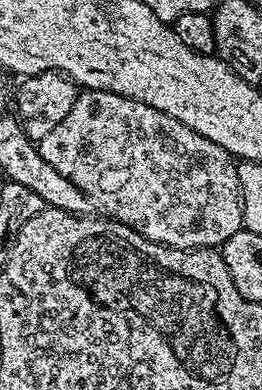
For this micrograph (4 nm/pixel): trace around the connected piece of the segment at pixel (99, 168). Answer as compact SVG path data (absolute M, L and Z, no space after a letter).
M83 89L68 114L64 116L64 120L60 120L60 124L56 124L56 128L52 128L48 136L41 138L37 148L44 156L44 160L48 160L48 164L52 164L56 172L60 172L60 176L68 176L68 180L72 180L72 184L76 184L76 188L80 188L80 192L84 192L84 196L89 198L95 207L99 206L102 209L99 211L105 217L132 228L137 234L143 234L153 242L174 246L178 250L209 250L220 248L228 240L228 236L236 236L236 232L243 229L242 189L238 179L238 162L234 155L220 148L220 144L212 144L212 140L200 136L200 132L192 132L188 124L180 124L180 120L156 108L148 108L148 104L140 104L140 100L132 100L128 96L116 96L116 92L107 90Z

